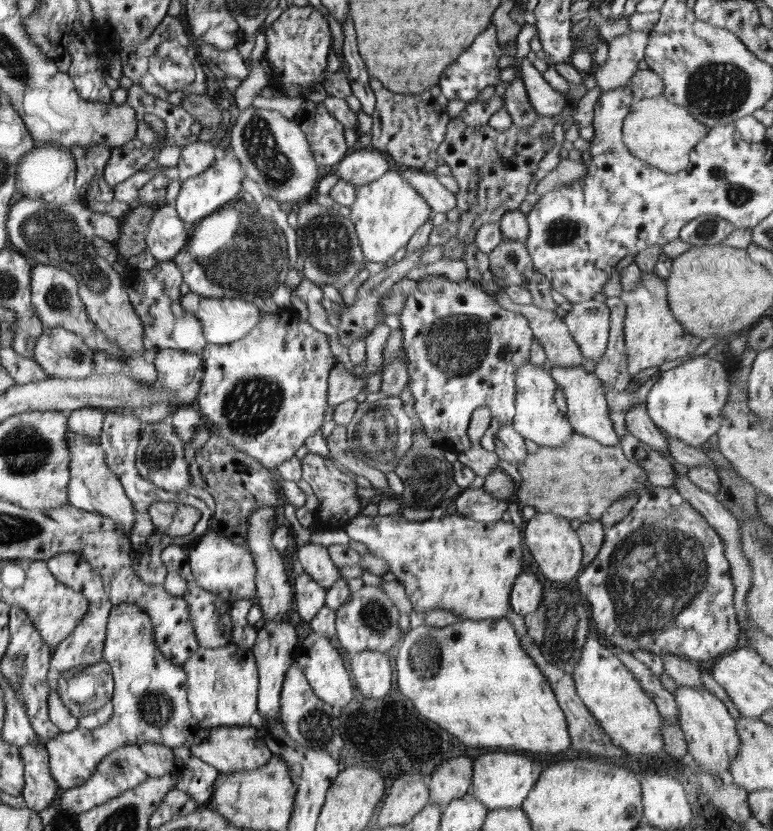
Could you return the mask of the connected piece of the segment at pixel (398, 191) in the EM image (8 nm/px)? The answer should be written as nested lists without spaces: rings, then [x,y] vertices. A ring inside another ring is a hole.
[[[396,171],[385,172],[372,183],[355,190],[356,201],[351,204],[349,218],[355,223],[365,260],[373,267],[394,256],[412,238],[414,232],[434,215],[426,198]]]

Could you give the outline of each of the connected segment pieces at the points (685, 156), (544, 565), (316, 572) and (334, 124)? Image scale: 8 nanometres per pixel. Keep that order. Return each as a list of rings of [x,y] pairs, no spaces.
[[[659,95],[634,100],[630,113],[624,118],[621,132],[621,139],[632,156],[662,172],[674,174],[689,165],[691,150],[706,136],[709,129],[694,119],[686,108]]]
[[[536,513],[524,523],[522,530],[525,545],[530,549],[536,561],[535,565],[540,570],[539,575],[548,584],[563,585],[574,576],[578,576],[578,572],[583,569],[583,549],[577,531],[572,530],[570,526],[570,520],[556,513]]]
[[[300,543],[298,561],[302,563],[306,574],[312,577],[325,591],[338,579],[344,579],[339,574],[340,569],[332,562],[326,546],[322,546],[322,544]]]
[[[307,98],[301,107],[294,122],[306,134],[316,164],[323,170],[338,164],[349,152],[344,139],[344,126],[332,117],[324,103]]]

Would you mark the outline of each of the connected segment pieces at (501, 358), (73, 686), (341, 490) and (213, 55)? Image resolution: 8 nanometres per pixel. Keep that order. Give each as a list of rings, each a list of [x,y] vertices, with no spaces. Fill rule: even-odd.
[[[443,276],[421,278],[418,290],[408,296],[406,306],[403,307],[400,322],[408,358],[408,384],[413,396],[409,403],[417,412],[423,430],[440,449],[464,452],[472,446],[468,437],[472,412],[480,406],[488,406],[492,418],[480,438],[480,444],[482,448],[495,452],[496,431],[504,425],[511,426],[513,421],[516,371],[524,363],[530,363],[530,346],[534,334],[528,319],[523,314],[499,306],[495,297],[488,295],[469,278],[460,282],[450,282]]]
[[[94,664],[62,673],[57,692],[70,712],[80,720],[112,701],[114,688],[112,669],[106,664]]]
[[[306,445],[296,451],[296,456],[300,458],[303,479],[313,488],[320,502],[320,506],[314,511],[316,532],[324,529],[343,529],[346,523],[359,516],[361,506],[360,498],[356,495],[358,486],[354,478],[346,475],[346,471],[332,457],[306,450]]]
[[[204,43],[199,46],[200,56],[206,60],[213,62],[221,76],[229,76],[238,80],[246,80],[250,72],[245,66],[245,62],[240,56],[238,48],[232,48],[226,51],[218,51],[216,47]]]

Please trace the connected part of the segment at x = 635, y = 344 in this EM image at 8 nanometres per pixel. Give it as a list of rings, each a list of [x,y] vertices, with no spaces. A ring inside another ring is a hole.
[[[642,272],[633,290],[623,290],[619,297],[626,304],[624,342],[627,369],[632,376],[645,368],[684,358],[700,344],[701,339],[688,334],[677,321],[667,301],[667,284],[656,273]]]

